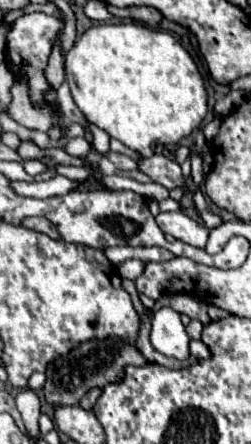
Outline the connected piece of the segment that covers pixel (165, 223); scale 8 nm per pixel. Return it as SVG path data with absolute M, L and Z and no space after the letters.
M183 211L173 213L159 213L155 217L157 225L163 229L163 233L171 233L175 239L181 239L195 247L205 247L209 229L205 229L201 223L189 219Z

